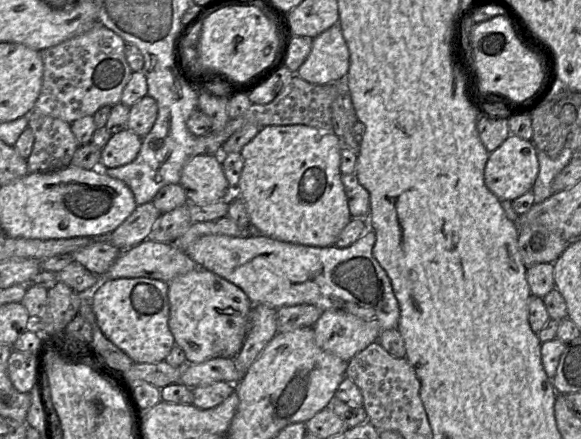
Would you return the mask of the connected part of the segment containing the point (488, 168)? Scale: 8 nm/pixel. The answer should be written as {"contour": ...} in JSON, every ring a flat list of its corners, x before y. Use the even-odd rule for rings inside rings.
{"contour":[[510,134,497,149,489,153,484,169,484,182,500,201,513,201,532,190,538,173,537,149,532,141]]}

